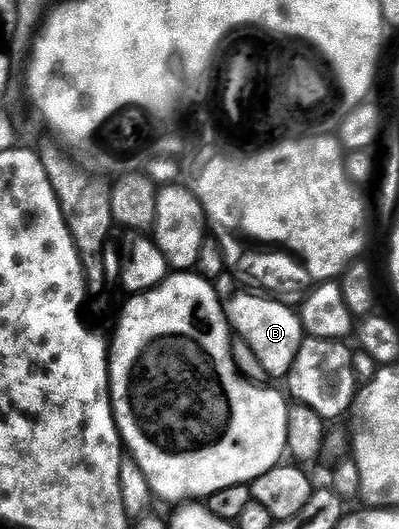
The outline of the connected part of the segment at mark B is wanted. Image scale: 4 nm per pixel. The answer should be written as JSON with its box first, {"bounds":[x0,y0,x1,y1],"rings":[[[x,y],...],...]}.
{"bounds":[215,275,307,378],"rings":[[[226,275],[217,278],[215,282],[217,297],[221,300],[230,330],[244,339],[251,351],[255,351],[259,363],[263,363],[270,378],[284,378],[295,363],[295,355],[299,355],[299,347],[307,336],[305,328],[301,326],[298,310],[276,297],[262,295],[252,288],[237,289],[232,280],[236,281],[232,276]]]}

